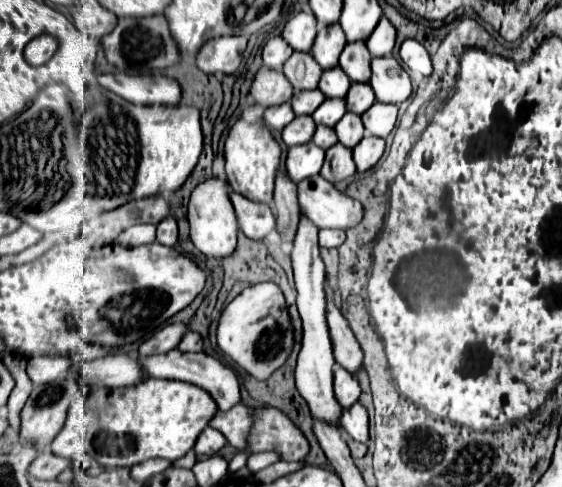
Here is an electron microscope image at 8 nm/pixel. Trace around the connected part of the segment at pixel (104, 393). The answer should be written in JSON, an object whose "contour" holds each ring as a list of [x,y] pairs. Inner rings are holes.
{"contour":[[[152,377],[140,383],[140,387],[94,389],[88,395],[86,407],[90,423],[86,427],[84,453],[106,469],[132,467],[148,459],[176,461],[184,457],[216,413],[216,403],[204,389]]]}

